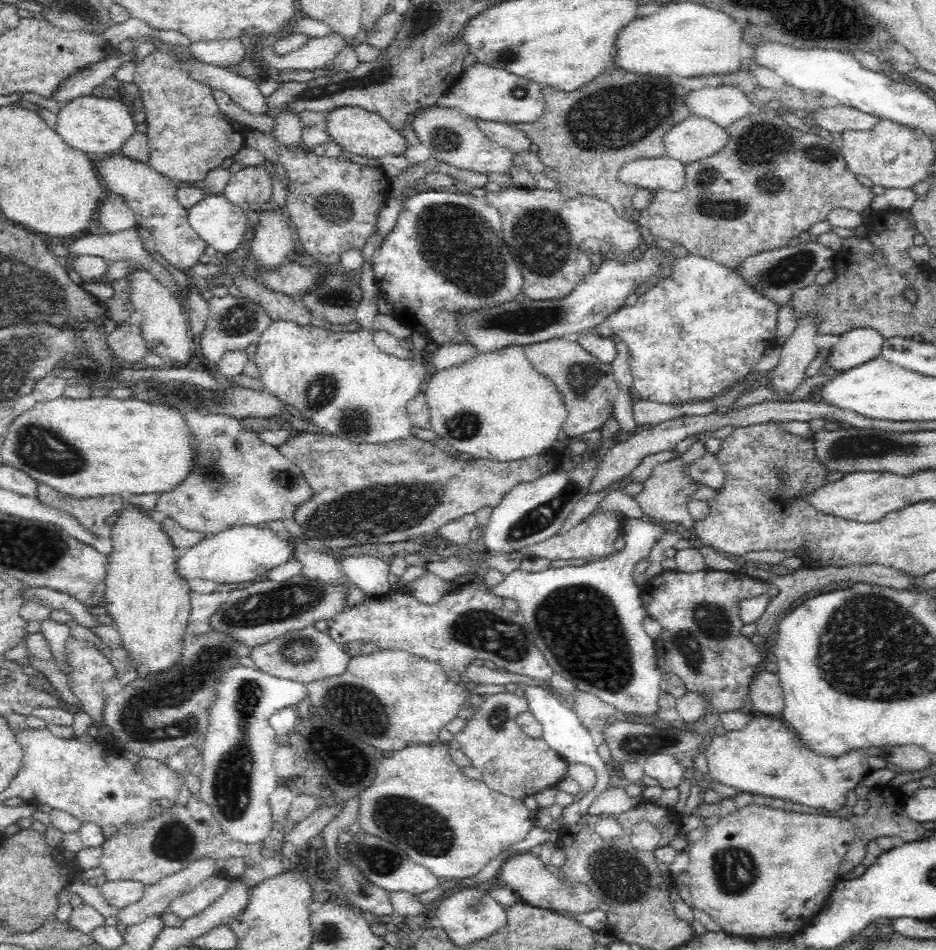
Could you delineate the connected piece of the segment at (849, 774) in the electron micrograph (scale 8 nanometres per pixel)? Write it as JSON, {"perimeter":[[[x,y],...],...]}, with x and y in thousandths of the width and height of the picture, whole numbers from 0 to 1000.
{"perimeter":[[[817,753],[801,757],[793,768],[763,773],[751,788],[755,798],[756,814],[754,817],[767,825],[785,829],[791,835],[838,840],[844,844],[865,848],[865,853],[868,851],[897,853],[904,846],[906,833],[915,829],[920,819],[932,811],[927,805],[926,796],[917,794],[915,791],[902,792],[900,796],[872,794],[842,765],[840,760],[827,757],[825,753]]]}

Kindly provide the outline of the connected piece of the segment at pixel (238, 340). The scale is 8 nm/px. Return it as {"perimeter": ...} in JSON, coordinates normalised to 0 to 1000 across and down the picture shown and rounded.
{"perimeter":[[[245,309],[239,313],[228,313],[223,316],[223,329],[220,333],[218,347],[214,352],[215,376],[224,388],[229,388],[241,371],[263,368],[265,364],[274,362],[290,338],[277,320],[263,313],[249,313]]]}

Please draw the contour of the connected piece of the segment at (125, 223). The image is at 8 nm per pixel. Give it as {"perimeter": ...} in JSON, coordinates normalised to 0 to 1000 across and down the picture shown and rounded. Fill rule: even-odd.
{"perimeter":[[[113,203],[105,224],[107,237],[114,245],[122,246],[146,240],[143,223],[130,205]]]}

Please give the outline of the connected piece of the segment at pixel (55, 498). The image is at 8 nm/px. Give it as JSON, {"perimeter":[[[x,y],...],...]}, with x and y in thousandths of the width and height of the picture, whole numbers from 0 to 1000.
{"perimeter":[[[45,507],[40,509],[38,521],[43,528],[80,543],[88,555],[103,566],[119,566],[119,554],[113,545],[129,536],[132,525],[125,520],[103,524],[73,522]]]}

